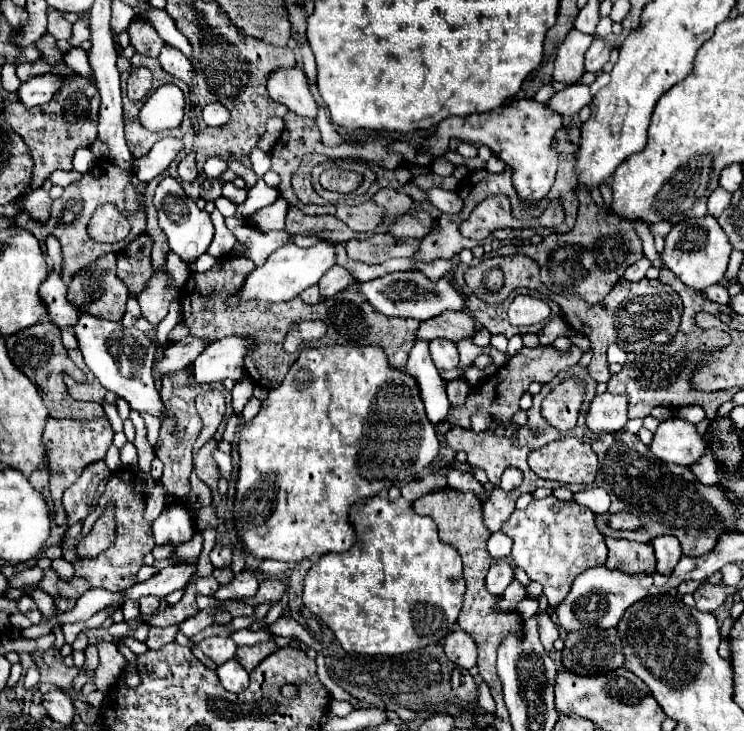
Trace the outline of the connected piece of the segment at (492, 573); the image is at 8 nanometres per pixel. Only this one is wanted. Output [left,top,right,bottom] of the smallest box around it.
[487,560,513,596]

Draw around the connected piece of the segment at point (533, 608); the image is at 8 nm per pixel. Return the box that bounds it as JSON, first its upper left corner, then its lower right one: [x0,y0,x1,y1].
[515,596,538,621]

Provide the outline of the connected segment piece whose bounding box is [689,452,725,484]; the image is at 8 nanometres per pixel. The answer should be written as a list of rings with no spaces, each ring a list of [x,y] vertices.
[[[709,452],[703,454],[695,464],[691,464],[689,470],[697,476],[701,484],[717,484],[717,480],[725,476],[725,472],[717,472],[717,462],[711,458]]]

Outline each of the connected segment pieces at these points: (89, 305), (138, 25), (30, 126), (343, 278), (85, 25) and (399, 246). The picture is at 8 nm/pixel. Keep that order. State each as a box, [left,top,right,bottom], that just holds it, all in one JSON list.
[[67,266,129,322],[129,18,165,56],[1,76,99,196],[319,264,357,298],[69,20,89,46],[345,234,419,264]]

